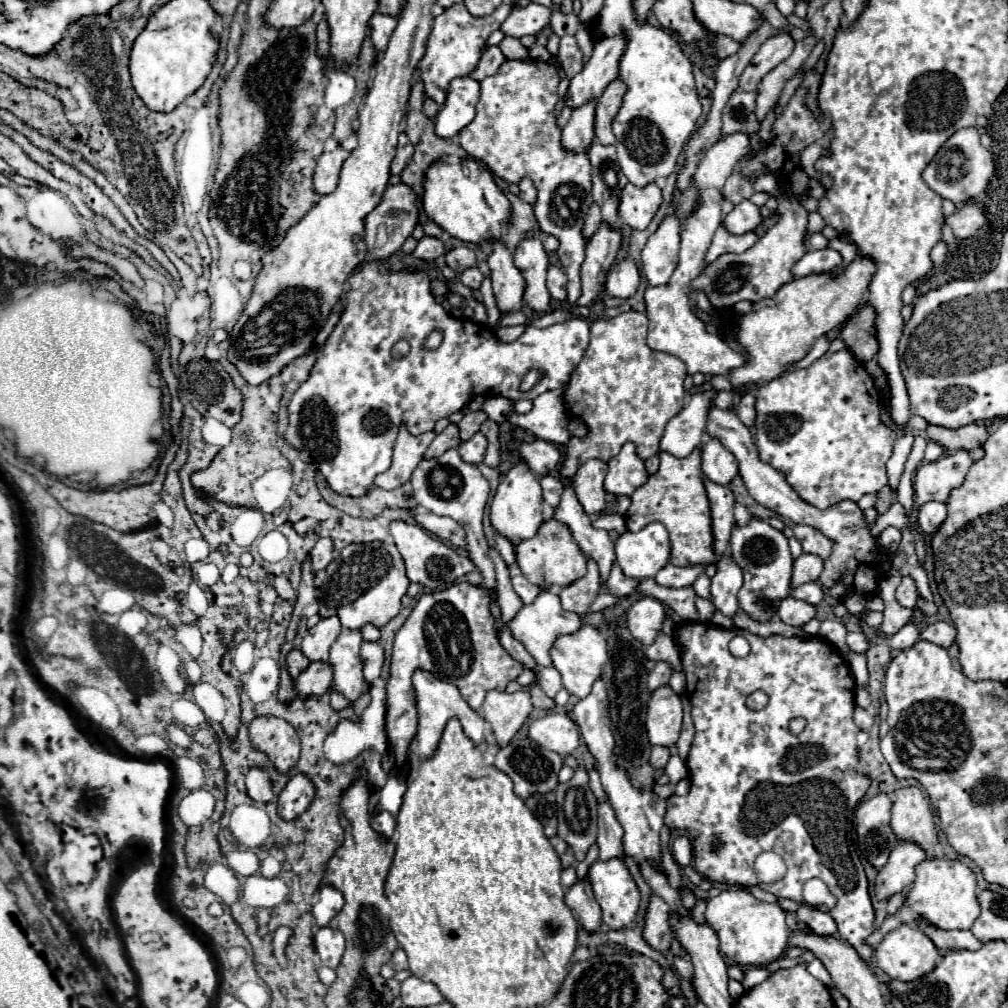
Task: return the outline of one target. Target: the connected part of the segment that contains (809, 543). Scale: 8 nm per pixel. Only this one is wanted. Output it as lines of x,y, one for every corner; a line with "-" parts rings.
795,525
793,537
801,543
803,553
815,553
821,559
827,559
835,545
835,541
831,541
829,537
825,537
823,533
819,533
817,529
813,529
809,525

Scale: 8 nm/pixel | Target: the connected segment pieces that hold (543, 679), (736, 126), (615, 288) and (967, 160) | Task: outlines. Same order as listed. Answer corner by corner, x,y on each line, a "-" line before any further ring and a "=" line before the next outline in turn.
543,667
539,671
539,685
545,691
547,697
555,697
561,691
561,677
559,671
555,671
553,667
=
735,91
729,97
723,109
721,137
727,137
737,131
755,135
761,129
761,123
755,117
755,97
757,93
747,93
747,91
=
625,259
625,261
621,261
621,263
611,267
609,277
605,281
605,293
609,297
627,299
627,297
631,297
637,291
639,279
641,279
641,273
635,267
635,263
=
975,127
959,129
955,135
951,135
943,147
937,151
937,155
931,159
931,163
923,171
923,181
943,199
957,203
965,203
971,199
977,199
985,193
989,181
995,175
995,161
989,149
985,149
979,143
979,133

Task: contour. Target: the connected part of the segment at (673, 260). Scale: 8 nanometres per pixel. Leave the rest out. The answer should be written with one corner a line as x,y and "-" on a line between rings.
671,205
657,231
647,239
641,251
641,271
649,285
665,285
669,281
677,265
679,233
679,217
675,213
675,205

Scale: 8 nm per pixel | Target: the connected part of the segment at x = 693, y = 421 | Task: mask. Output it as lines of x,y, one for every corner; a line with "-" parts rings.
703,391
687,399
683,411
667,423
665,435
659,441
659,451
675,457
687,457
695,447
699,447
705,435
705,421
713,397
715,391

